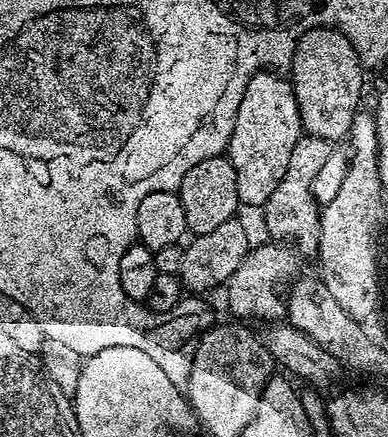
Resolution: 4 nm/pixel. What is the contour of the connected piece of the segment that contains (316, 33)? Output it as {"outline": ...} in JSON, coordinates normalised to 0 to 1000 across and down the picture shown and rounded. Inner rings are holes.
{"outline":[[[809,62],[765,94],[745,156],[745,188],[765,222],[765,249],[781,279],[781,297],[794,309],[845,323],[892,320],[918,263],[928,261],[925,224],[936,217],[936,169],[941,156],[910,92],[858,62]]]}

